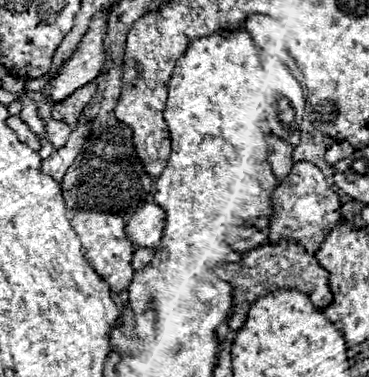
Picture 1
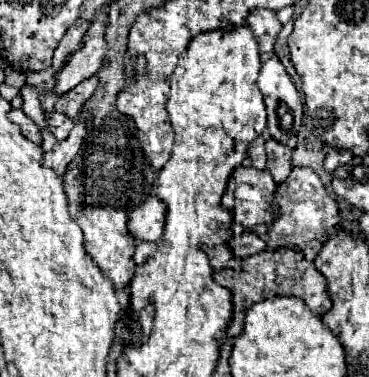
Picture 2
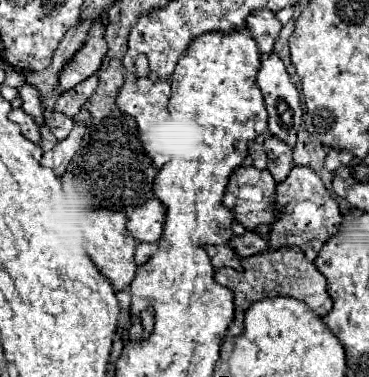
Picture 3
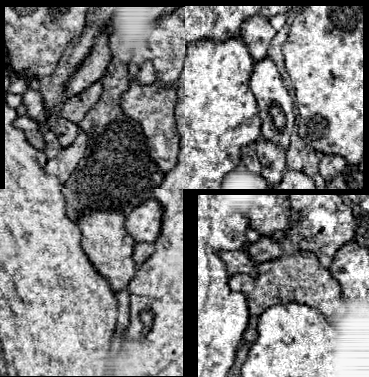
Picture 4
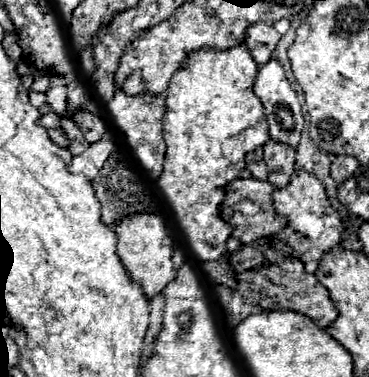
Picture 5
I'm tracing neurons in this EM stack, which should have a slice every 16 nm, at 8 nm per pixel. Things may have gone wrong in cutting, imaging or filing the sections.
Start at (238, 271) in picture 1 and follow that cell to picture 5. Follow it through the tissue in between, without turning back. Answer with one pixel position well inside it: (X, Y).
(283, 286)

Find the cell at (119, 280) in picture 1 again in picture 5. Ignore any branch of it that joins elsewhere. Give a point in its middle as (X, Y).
(143, 244)

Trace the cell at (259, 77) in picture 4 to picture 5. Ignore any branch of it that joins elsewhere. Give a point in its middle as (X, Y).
(284, 110)

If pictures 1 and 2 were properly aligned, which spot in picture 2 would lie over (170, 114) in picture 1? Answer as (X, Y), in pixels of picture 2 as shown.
(172, 108)

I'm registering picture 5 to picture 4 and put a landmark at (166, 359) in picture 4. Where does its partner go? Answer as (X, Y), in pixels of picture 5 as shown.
(210, 358)

